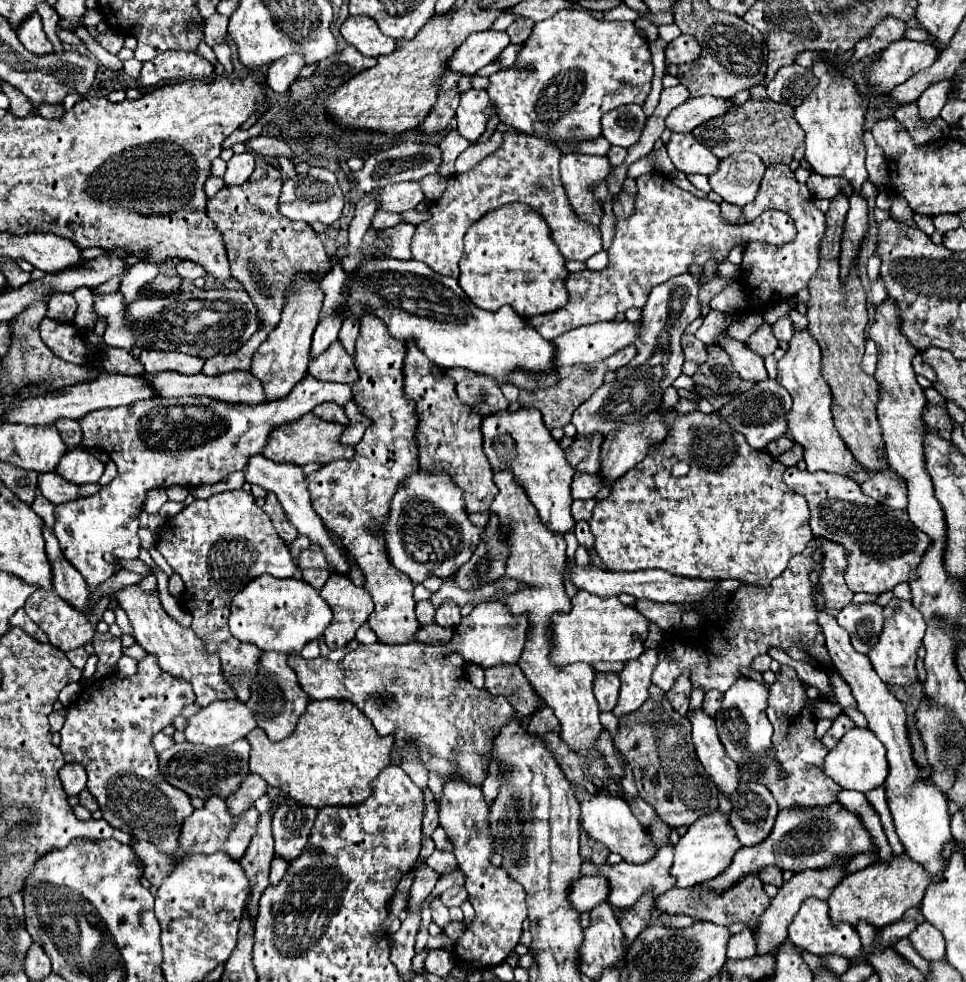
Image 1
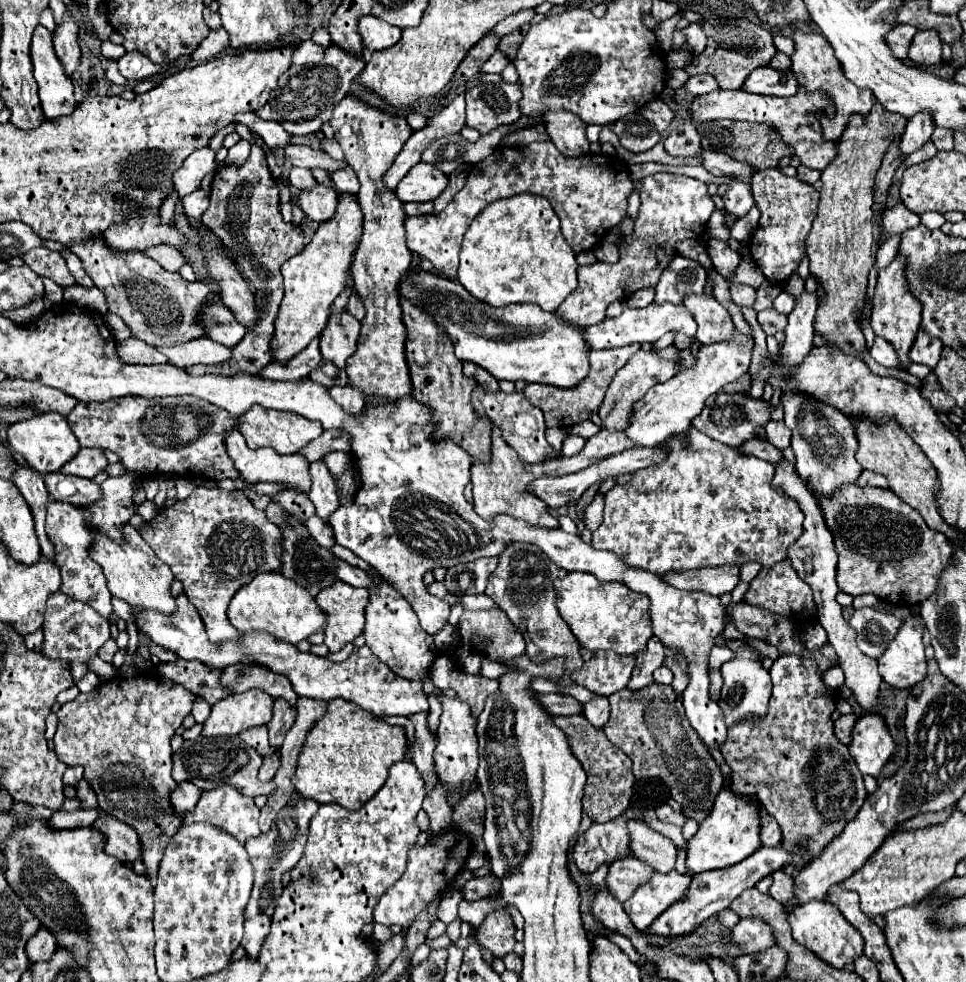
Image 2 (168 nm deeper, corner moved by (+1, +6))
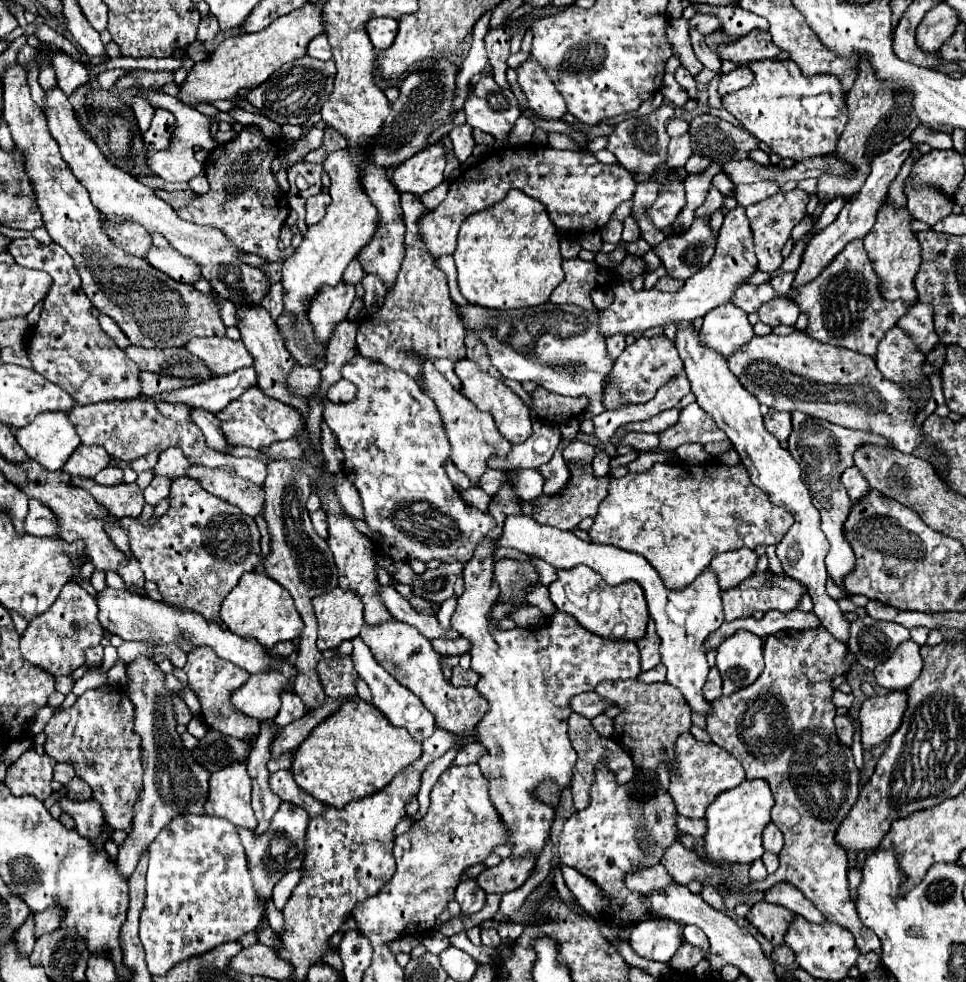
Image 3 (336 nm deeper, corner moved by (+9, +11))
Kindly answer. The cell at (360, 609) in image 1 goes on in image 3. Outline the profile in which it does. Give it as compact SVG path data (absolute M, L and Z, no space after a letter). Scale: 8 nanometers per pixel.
M337 586L327 594L315 596L311 602L319 622L317 648L321 652L327 648L337 648L343 640L353 640L365 624L363 604L351 590Z

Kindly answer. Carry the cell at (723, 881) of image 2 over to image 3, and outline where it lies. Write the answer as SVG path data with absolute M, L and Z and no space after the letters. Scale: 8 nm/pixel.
M653 918L633 926L629 942L631 948L649 960L669 962L671 956L679 950L683 940L683 922L667 920L667 918Z

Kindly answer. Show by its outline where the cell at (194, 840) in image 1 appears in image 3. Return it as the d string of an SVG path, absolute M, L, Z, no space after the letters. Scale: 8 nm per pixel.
M245 764L227 766L211 774L205 814L225 818L235 826L255 828L257 820L251 808L251 778Z

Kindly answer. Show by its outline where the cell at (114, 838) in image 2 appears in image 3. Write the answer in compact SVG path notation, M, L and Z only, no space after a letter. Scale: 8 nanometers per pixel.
M61 798L59 800L61 810L71 814L75 824L77 824L77 832L83 838L89 840L99 840L99 836L103 836L103 828L107 828L107 822L103 820L103 810L99 808L99 804L95 804L95 800L85 800L85 802L73 802L69 798Z

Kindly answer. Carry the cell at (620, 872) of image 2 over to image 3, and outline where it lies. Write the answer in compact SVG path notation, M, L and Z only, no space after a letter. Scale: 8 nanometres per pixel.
M655 864L651 868L627 872L623 882L625 882L627 890L631 890L631 892L649 894L653 890L663 890L671 882L671 876L665 872L665 868L661 864Z

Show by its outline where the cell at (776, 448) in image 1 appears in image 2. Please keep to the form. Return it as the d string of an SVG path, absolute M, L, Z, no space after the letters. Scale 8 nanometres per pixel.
M769 421L765 429L769 443L775 445L777 449L787 449L791 445L791 429L787 429L783 421Z

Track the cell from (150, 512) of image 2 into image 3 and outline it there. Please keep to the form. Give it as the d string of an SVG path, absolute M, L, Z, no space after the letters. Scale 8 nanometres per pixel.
M71 478L69 482L75 488L87 490L99 504L109 508L109 512L117 518L123 516L139 516L145 500L141 498L141 490L135 484L117 484L117 486L101 486L93 478Z

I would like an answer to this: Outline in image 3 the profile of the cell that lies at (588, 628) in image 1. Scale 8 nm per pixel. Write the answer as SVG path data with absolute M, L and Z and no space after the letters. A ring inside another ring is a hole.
M575 566L571 570L557 570L557 580L549 584L553 604L573 616L585 630L603 636L603 638L621 638L621 640L639 640L645 636L647 628L647 604L643 598L643 590L635 582L607 586L607 582L587 566ZM617 628L621 628L621 636L617 636Z

